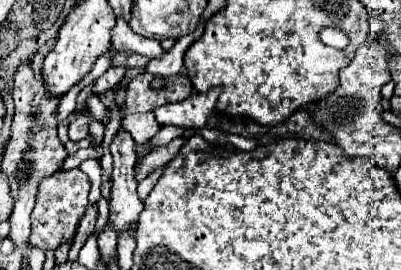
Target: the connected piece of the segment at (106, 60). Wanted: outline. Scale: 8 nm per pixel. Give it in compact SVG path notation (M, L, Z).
M104 55L104 57L100 57L96 63L94 63L94 71L90 71L88 73L88 79L84 79L84 85L88 85L88 83L92 83L94 79L98 79L108 67L110 67L110 55Z

